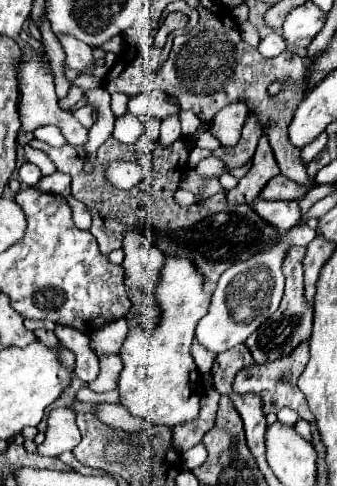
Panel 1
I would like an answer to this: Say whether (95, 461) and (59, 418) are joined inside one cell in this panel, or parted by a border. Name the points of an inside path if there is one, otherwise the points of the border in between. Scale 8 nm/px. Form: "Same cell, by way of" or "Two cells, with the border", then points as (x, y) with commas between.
Two cells, with the border (72, 452), (74, 447), (81, 441), (81, 433), (75, 420), (76, 412)

